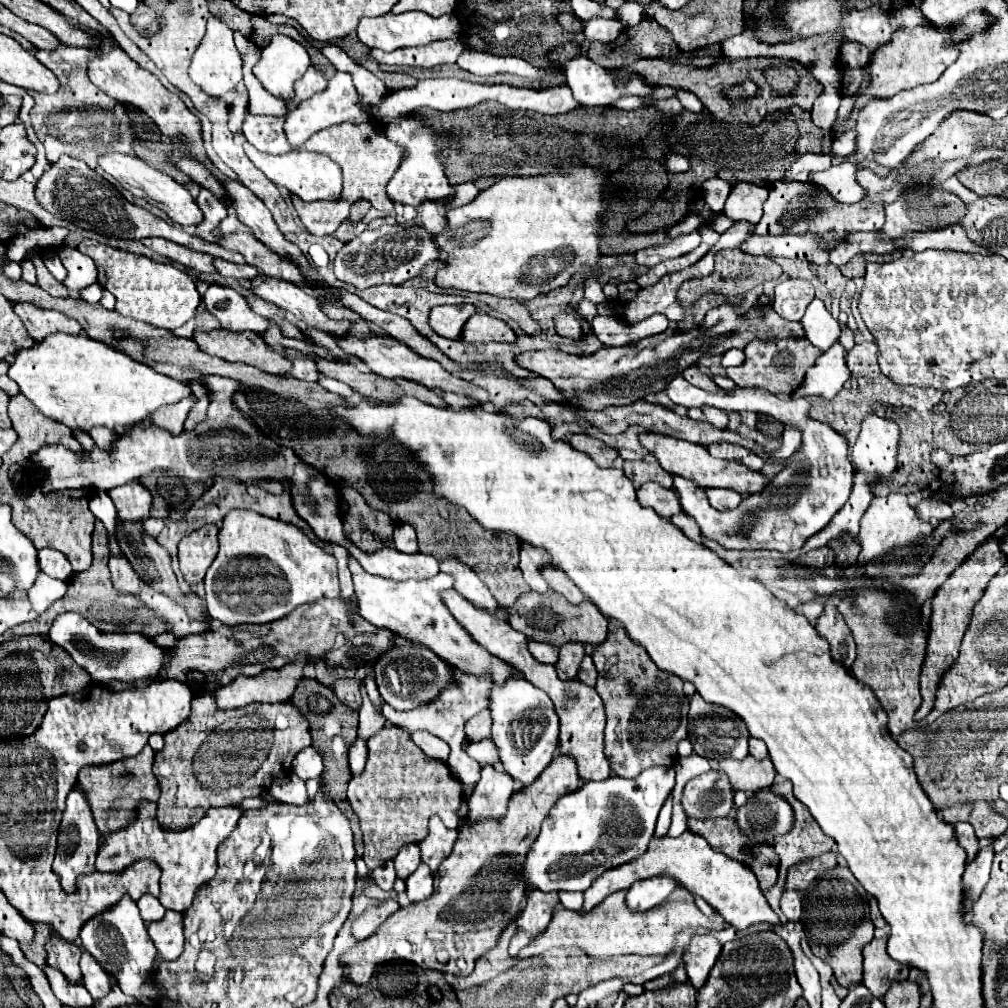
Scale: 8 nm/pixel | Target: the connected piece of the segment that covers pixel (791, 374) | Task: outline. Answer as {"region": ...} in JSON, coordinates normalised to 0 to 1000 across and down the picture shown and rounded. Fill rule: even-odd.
{"region":[[[779,335],[779,337],[765,337],[765,339],[747,337],[739,345],[739,359],[735,363],[721,365],[721,373],[733,385],[757,385],[763,387],[765,391],[785,391],[793,385],[801,365],[805,365],[813,353],[814,347],[811,347],[801,335],[793,335],[793,337]]]}

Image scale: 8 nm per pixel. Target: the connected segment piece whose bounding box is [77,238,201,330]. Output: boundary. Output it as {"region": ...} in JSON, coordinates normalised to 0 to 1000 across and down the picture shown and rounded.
{"region":[[[88,236],[80,238],[76,246],[94,260],[98,282],[116,296],[114,308],[118,312],[166,327],[174,327],[193,313],[199,294],[188,272],[176,268],[170,262],[158,262],[142,252],[120,248]]]}

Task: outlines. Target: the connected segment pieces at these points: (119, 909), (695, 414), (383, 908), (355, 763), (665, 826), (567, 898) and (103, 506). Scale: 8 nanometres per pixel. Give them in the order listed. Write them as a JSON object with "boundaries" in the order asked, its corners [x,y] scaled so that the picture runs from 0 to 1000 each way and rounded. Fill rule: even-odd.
{"boundaries":[[[[124,887],[120,895],[110,899],[110,903],[104,903],[104,907],[96,907],[96,911],[84,915],[84,921],[80,921],[78,931],[84,942],[92,946],[92,950],[96,950],[96,954],[108,966],[112,966],[114,974],[122,980],[124,986],[134,988],[144,998],[154,998],[158,990],[156,986],[158,982],[154,980],[152,970],[146,970],[146,966],[148,962],[154,962],[156,942],[152,938],[152,933],[146,927],[144,915],[138,909],[136,897],[128,891],[128,887]]],[[[695,403],[695,405],[684,405],[682,413],[688,417],[699,417],[709,425],[721,425],[721,411],[713,405],[705,403]]],[[[382,893],[378,895],[376,899],[372,901],[364,901],[350,917],[350,927],[356,931],[356,933],[362,933],[366,931],[366,927],[374,925],[374,921],[390,907],[394,905],[398,899],[394,893]]],[[[354,732],[354,734],[356,734],[356,742],[350,740],[346,744],[346,762],[348,762],[350,770],[358,768],[358,764],[362,760],[362,752],[364,752],[364,738],[362,738],[362,734],[358,734],[358,732]]],[[[664,788],[664,792],[660,794],[660,800],[654,806],[652,812],[652,821],[650,821],[650,829],[660,829],[664,823],[664,815],[666,815],[666,798],[668,798],[668,790]]],[[[557,885],[557,899],[563,903],[576,903],[578,887],[576,885]]],[[[94,488],[88,496],[88,504],[94,510],[96,516],[102,518],[106,530],[108,530],[108,548],[110,550],[120,550],[118,538],[116,538],[116,510],[114,510],[114,502],[112,496],[108,494],[106,488]]]]}

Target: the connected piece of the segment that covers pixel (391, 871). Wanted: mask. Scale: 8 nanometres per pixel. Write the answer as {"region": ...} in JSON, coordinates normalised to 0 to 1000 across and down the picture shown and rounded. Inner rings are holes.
{"region":[[[390,853],[382,855],[380,859],[376,859],[374,863],[368,865],[368,871],[370,875],[380,881],[380,883],[388,883],[390,881],[390,875],[392,875],[392,861],[390,861]]]}

